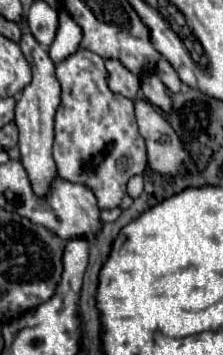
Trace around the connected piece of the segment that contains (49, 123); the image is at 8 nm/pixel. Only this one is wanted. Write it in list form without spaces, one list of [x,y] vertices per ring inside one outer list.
[[[24,31],[20,37],[22,53],[26,55],[28,63],[32,65],[32,81],[22,89],[16,103],[16,125],[20,129],[20,159],[28,171],[28,177],[36,189],[36,193],[46,195],[48,183],[56,177],[56,163],[52,161],[52,141],[54,141],[54,113],[60,105],[60,83],[54,75],[54,63],[48,57],[48,51],[32,37],[30,31]]]

